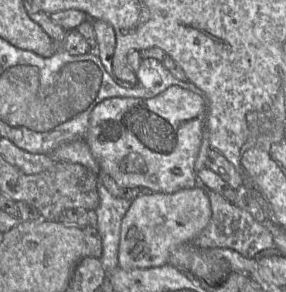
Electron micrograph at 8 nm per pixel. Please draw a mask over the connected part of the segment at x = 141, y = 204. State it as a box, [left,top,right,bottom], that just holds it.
[118,185,211,269]

